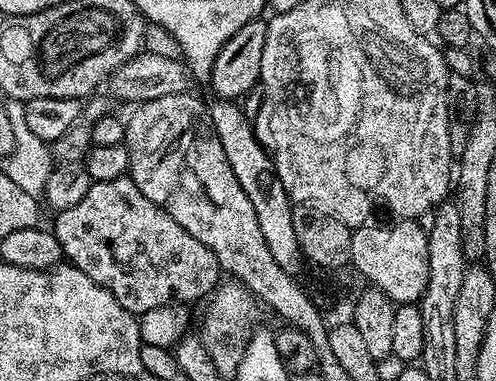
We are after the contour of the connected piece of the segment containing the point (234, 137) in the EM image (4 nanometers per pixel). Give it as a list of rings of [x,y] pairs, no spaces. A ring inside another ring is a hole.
[[[222,99],[215,102],[214,105],[210,105],[209,116],[212,118],[216,133],[219,134],[223,152],[235,173],[236,181],[243,187],[244,194],[255,209],[259,230],[262,231],[263,240],[267,243],[267,250],[284,273],[298,275],[297,272],[301,264],[304,265],[305,259],[295,233],[293,201],[285,191],[283,182],[279,180],[272,155],[263,144],[261,146],[251,126],[250,117],[245,115],[244,109],[238,103]]]

